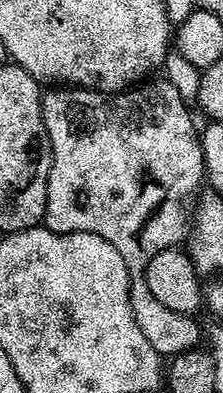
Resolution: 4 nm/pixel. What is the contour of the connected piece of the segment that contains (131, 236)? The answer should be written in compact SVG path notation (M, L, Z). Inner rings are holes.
M164 78L154 79L143 83L141 86L135 86L117 94L112 92L96 92L89 88L79 88L77 86L58 86L53 90L43 91L42 113L44 114L46 133L50 139L50 157L52 158L50 177L48 178L44 224L45 227L51 228L53 232L87 232L88 234L96 234L100 238L104 238L104 242L112 242L112 246L116 246L116 250L120 253L120 258L124 258L124 266L128 266L128 274L130 275L130 301L132 302L132 314L136 314L136 326L140 326L140 330L144 333L144 338L148 338L148 343L152 345L152 350L156 350L159 356L163 358L173 358L182 352L197 349L203 343L204 328L202 332L201 326L194 321L195 317L193 315L177 312L176 310L168 310L168 306L164 306L164 302L158 301L150 293L145 277L146 267L148 266L148 262L152 262L153 255L160 254L160 250L179 247L187 239L188 227L186 228L186 220L188 224L188 212L186 199L190 195L193 197L203 187L201 184L204 184L206 167L204 166L204 158L202 157L200 128L199 125L194 125L195 113L192 111L191 105L182 97L180 90L176 90L176 86L172 86L172 82L168 82Z

